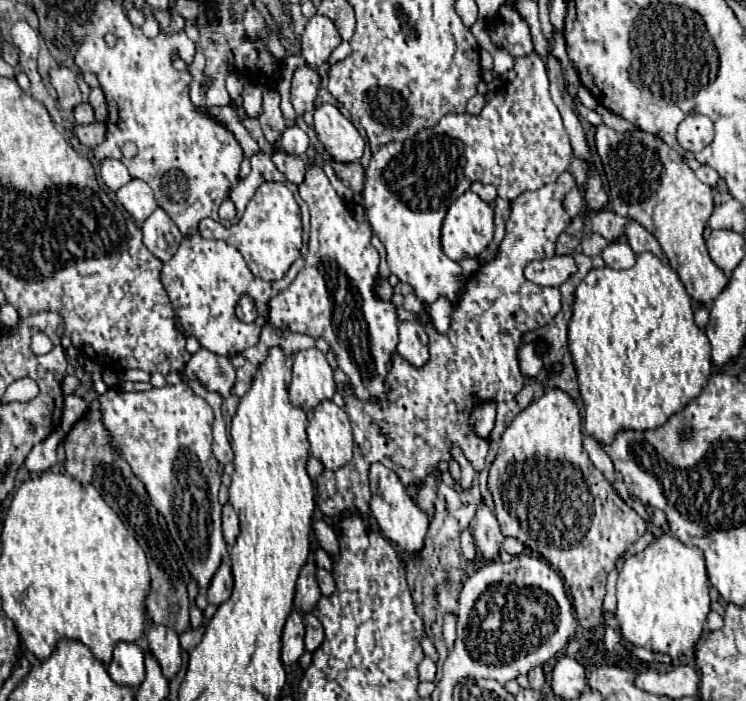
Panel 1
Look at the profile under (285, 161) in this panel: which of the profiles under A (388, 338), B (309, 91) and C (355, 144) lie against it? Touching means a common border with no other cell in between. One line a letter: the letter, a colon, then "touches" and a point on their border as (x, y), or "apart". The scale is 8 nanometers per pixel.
A: touches (304, 176)
B: apart
C: apart

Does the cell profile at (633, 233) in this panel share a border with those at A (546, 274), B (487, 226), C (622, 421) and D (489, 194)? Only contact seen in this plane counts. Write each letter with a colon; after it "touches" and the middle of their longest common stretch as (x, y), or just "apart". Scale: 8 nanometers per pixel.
A: apart
B: apart
C: touches (653, 254)
D: apart

